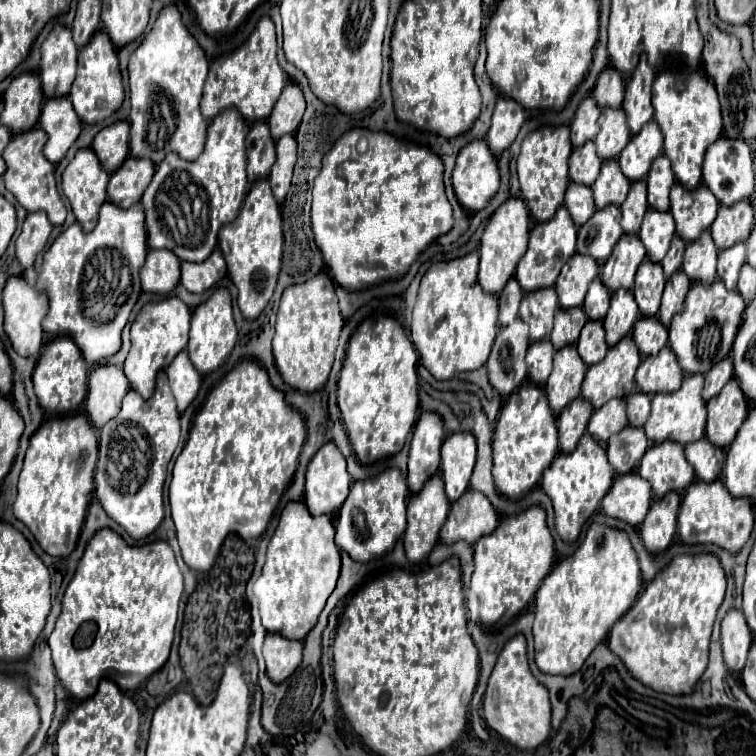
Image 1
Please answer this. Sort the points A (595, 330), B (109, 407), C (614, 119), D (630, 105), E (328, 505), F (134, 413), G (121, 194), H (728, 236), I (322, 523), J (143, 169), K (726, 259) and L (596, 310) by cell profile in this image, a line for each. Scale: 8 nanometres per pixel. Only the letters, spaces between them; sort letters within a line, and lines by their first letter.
A
B
C
D
E
F
G J
H
I
K
L

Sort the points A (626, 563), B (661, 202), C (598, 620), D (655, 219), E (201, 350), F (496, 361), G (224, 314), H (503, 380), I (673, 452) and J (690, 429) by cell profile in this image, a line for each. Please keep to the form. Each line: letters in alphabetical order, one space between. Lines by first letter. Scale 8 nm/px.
A C
B
D
E G
F H
I
J

